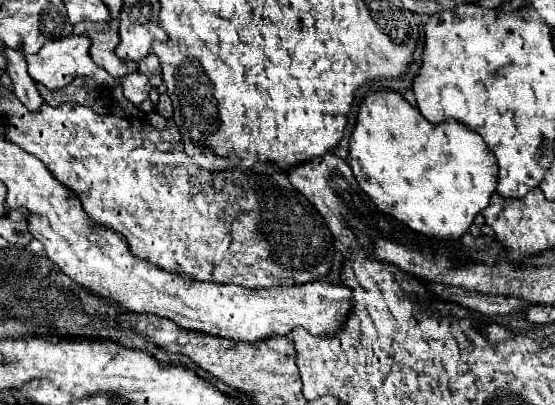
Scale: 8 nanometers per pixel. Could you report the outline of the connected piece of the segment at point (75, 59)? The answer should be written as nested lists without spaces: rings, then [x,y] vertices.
[[[69,35],[65,39],[57,39],[57,41],[45,43],[39,53],[25,55],[27,71],[29,71],[29,75],[35,81],[39,81],[39,83],[43,83],[45,87],[51,87],[51,89],[61,89],[61,87],[65,87],[67,83],[71,83],[79,75],[89,75],[89,77],[97,79],[99,83],[103,83],[107,87],[115,87],[115,79],[111,75],[107,75],[107,71],[97,67],[93,63],[93,59],[89,57],[89,47],[91,47],[91,41],[81,37],[81,35]]]

